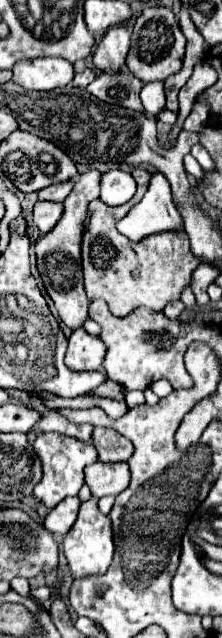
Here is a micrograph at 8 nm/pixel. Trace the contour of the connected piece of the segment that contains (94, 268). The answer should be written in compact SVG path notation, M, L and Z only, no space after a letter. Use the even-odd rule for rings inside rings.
M136 167L132 177L138 183L134 199L122 207L108 207L100 199L94 199L88 205L90 217L82 235L82 271L86 295L90 301L102 297L114 317L126 317L138 305L162 311L168 301L180 299L180 291L190 285L192 271L202 263L190 253L190 241L184 233L160 233L144 239L142 243L130 243L116 231L116 221L122 219L122 215L126 215L130 207L142 199L144 191L148 189L151 173ZM96 237L106 237L108 243L94 243Z

